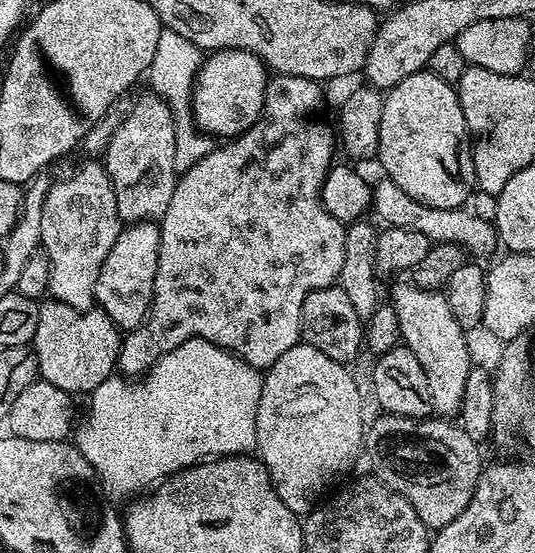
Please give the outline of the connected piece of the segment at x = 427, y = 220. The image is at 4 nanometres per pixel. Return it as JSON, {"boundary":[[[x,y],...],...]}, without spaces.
{"boundary":[[[381,177],[380,183],[372,186],[371,209],[376,210],[378,217],[384,221],[385,227],[406,228],[410,232],[422,232],[434,244],[458,244],[464,249],[465,255],[475,256],[477,259],[484,258],[487,254],[495,255],[498,250],[498,239],[495,225],[487,217],[468,211],[468,208],[459,210],[443,210],[442,208],[430,208],[402,192],[398,184],[394,184],[391,178]]]}

